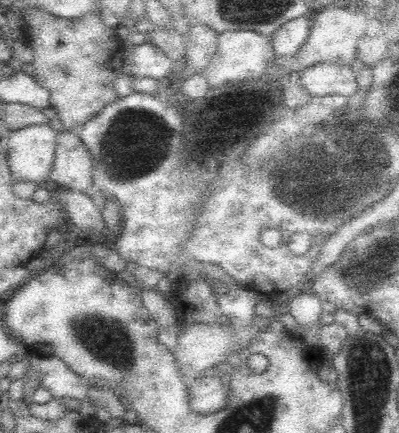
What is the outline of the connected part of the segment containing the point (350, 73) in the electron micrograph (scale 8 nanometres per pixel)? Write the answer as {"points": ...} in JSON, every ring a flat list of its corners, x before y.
{"points":[[318,63,302,71,302,87,312,97,324,95,342,95,346,99,360,97,356,83,356,67,336,65,336,63]]}

